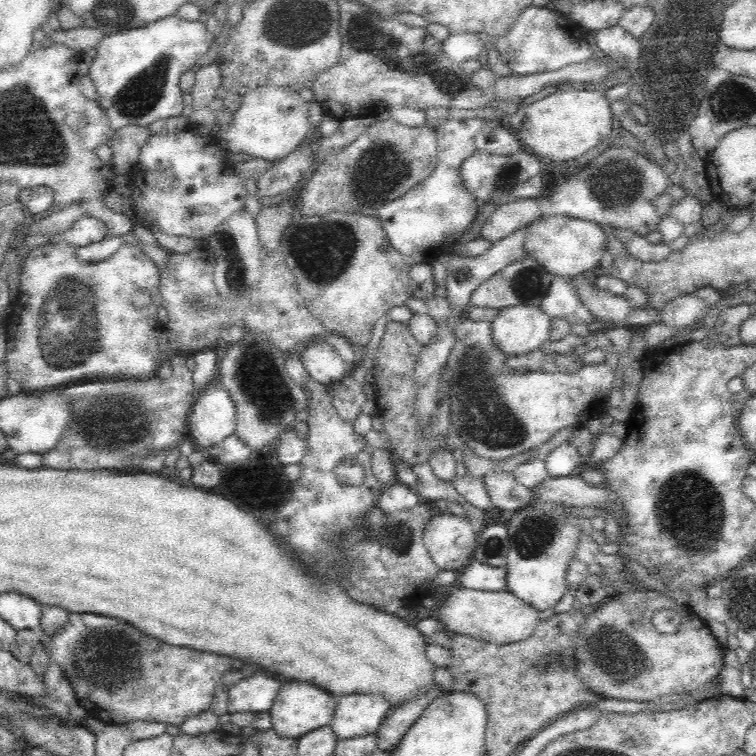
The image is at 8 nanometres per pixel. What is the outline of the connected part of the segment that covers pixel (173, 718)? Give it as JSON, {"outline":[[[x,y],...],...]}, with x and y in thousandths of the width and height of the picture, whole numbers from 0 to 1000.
{"outline":[[[91,811],[87,828],[66,843],[58,865],[65,865],[67,874],[82,882],[103,931],[116,942],[116,947],[139,959],[196,952],[239,962],[247,951],[278,939],[284,906],[304,885],[306,877],[306,873],[299,873],[299,868],[280,868],[275,862],[212,852],[172,825],[164,825],[161,820],[119,811]]]}

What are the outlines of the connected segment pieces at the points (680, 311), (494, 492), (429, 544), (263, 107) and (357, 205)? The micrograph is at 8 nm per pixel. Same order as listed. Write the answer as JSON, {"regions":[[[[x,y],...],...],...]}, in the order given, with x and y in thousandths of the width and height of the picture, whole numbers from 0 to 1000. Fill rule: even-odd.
{"regions":[[[[922,386],[903,389],[873,409],[873,426],[892,433],[914,433],[929,423],[942,405]]],[[[646,623],[639,630],[646,648],[649,671],[665,677],[688,675],[709,661],[708,648],[690,643],[677,626],[669,623]]],[[[583,679],[561,697],[560,718],[581,754],[607,758],[626,739],[632,702],[619,685]]],[[[349,114],[319,126],[316,143],[308,148],[302,169],[292,168],[283,187],[304,204],[319,201],[336,209],[353,212],[356,217],[381,206],[413,169],[413,159],[407,159],[407,135],[381,116],[357,116]]],[[[501,153],[500,159],[484,169],[479,177],[468,183],[460,193],[455,193],[450,201],[442,201],[434,206],[418,225],[413,228],[413,238],[405,241],[405,251],[399,254],[399,262],[394,262],[399,286],[429,287],[440,282],[455,284],[479,283],[496,287],[500,275],[509,272],[529,262],[534,254],[556,243],[565,233],[577,225],[578,217],[578,185],[573,169],[563,167],[534,167],[532,163],[512,155]]]]}

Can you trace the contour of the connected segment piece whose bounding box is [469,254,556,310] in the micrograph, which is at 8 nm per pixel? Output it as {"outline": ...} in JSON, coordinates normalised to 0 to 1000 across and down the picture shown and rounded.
{"outline":[[[696,336],[688,344],[672,349],[667,357],[656,360],[648,369],[640,370],[640,374],[624,388],[620,405],[634,405],[639,409],[659,407],[659,410],[688,402],[712,406],[734,368],[735,365],[724,360],[720,353],[709,348],[709,344]]]}

